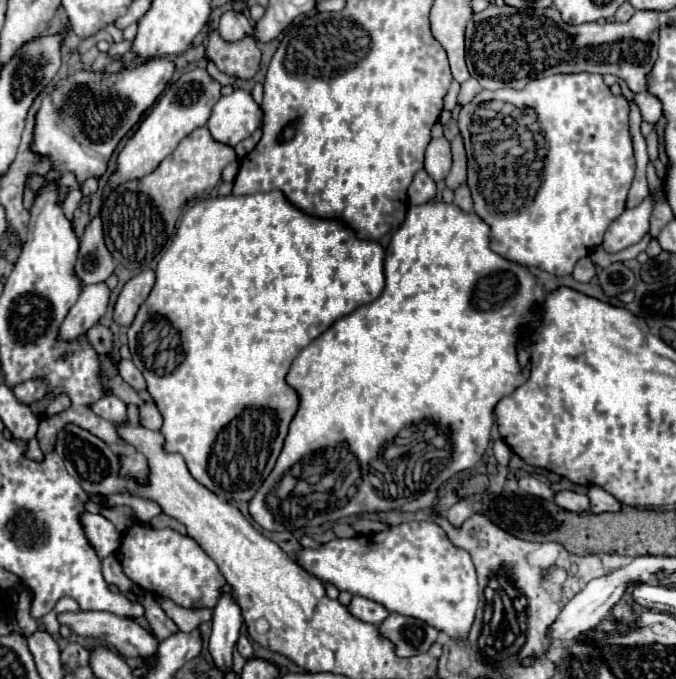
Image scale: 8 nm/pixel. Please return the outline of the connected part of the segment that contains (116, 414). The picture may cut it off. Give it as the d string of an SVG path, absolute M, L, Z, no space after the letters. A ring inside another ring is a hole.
M117 396L101 398L99 402L93 404L93 412L113 424L119 424L119 426L127 424L127 404Z

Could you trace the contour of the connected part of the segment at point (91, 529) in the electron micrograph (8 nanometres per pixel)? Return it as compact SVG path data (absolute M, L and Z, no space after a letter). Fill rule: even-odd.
M81 512L79 522L81 522L81 528L85 532L85 538L97 548L99 558L109 556L119 548L121 534L115 530L115 524L109 522L105 516Z

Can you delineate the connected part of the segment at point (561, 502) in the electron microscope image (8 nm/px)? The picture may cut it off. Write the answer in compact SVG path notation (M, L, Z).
M571 490L557 492L555 494L555 504L565 508L565 510L571 510L571 512L589 510L589 498L585 494L577 494L577 492L571 492Z

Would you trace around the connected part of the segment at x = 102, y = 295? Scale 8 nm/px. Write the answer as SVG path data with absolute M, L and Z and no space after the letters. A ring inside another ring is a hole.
M105 282L99 284L89 284L83 288L79 300L75 306L69 310L65 322L61 324L59 336L63 340L73 340L79 334L87 332L91 326L99 322L99 318L105 314L107 304L109 304L109 288Z

